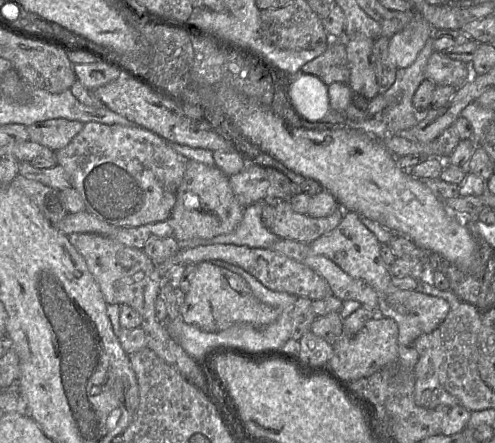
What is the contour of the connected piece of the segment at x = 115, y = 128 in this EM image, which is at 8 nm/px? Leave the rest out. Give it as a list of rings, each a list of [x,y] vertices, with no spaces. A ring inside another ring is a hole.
[[[97,122],[84,124],[82,130],[56,153],[56,163],[67,173],[71,187],[82,197],[85,211],[116,227],[139,227],[168,221],[176,203],[179,185],[189,160],[174,151],[167,141],[137,125],[106,125]]]

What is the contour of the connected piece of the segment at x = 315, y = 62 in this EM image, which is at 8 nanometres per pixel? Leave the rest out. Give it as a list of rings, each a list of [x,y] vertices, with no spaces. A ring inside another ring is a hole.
[[[331,41],[321,55],[302,66],[301,73],[317,77],[326,86],[333,83],[348,84],[350,67],[345,41]]]

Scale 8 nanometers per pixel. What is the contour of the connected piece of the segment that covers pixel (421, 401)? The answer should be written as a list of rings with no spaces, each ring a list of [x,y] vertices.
[[[435,372],[431,377],[416,379],[414,402],[417,406],[427,409],[434,409],[438,406],[451,408],[459,404],[458,400],[441,386]]]

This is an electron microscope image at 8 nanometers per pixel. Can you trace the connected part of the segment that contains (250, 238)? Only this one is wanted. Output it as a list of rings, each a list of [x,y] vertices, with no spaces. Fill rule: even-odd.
[[[261,201],[245,207],[243,218],[234,231],[211,239],[195,239],[179,243],[180,249],[210,244],[232,244],[250,248],[272,247],[280,238],[264,227],[262,207]]]

